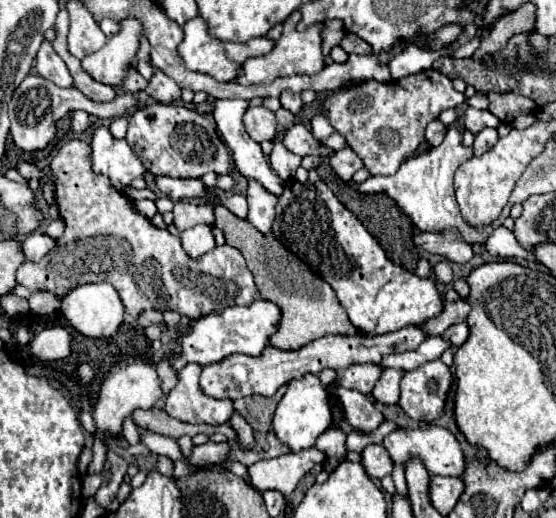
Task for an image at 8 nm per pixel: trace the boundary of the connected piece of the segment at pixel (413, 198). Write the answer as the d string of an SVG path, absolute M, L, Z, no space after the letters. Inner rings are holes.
M450 126L440 146L428 148L426 152L408 158L400 166L400 170L392 176L370 176L362 184L358 184L358 190L364 194L374 194L374 192L388 194L398 204L398 208L406 212L422 232L444 232L448 228L456 228L460 236L468 240L468 244L486 244L490 232L498 228L496 222L484 230L468 228L460 216L460 210L456 208L452 178L454 178L456 166L464 164L472 156L472 148L460 146L460 140L462 140L462 132L456 126Z

